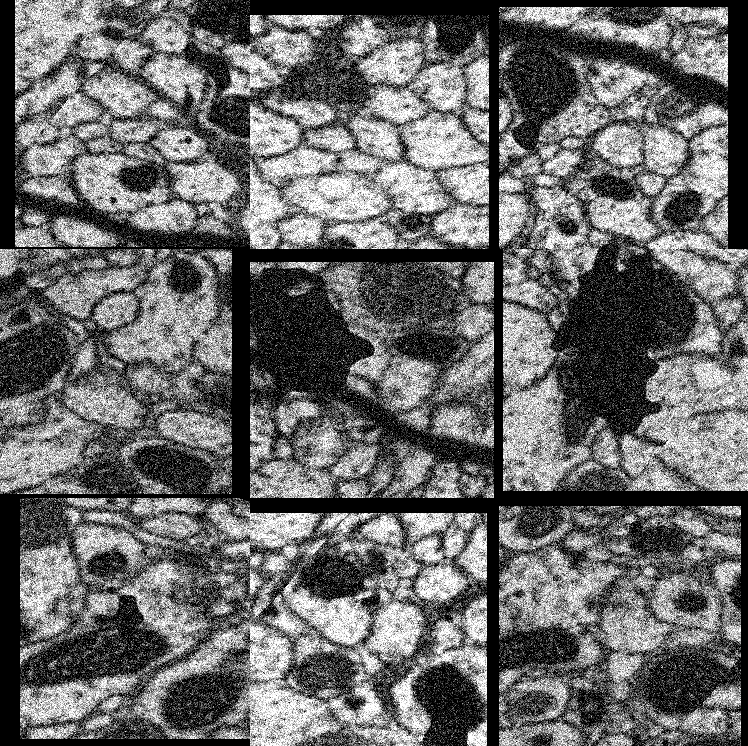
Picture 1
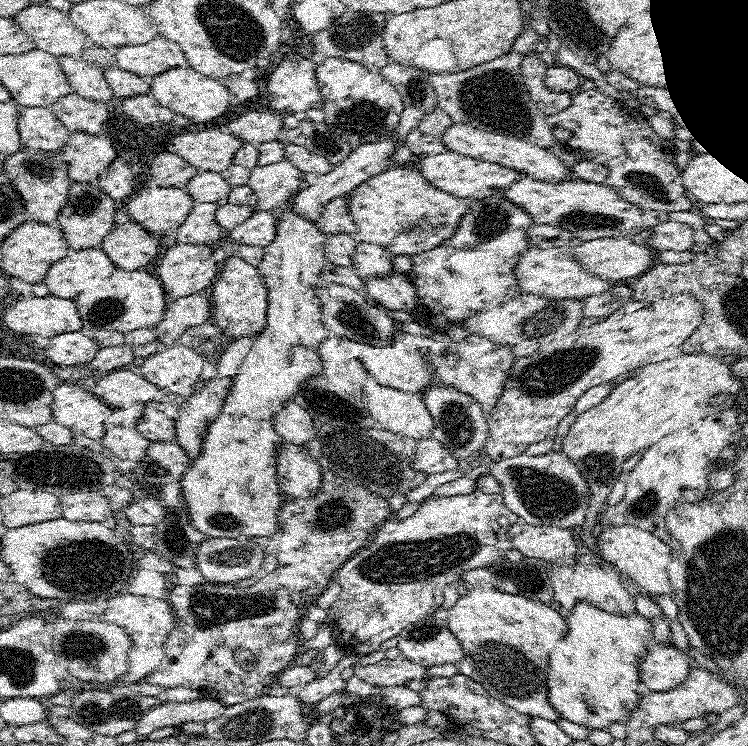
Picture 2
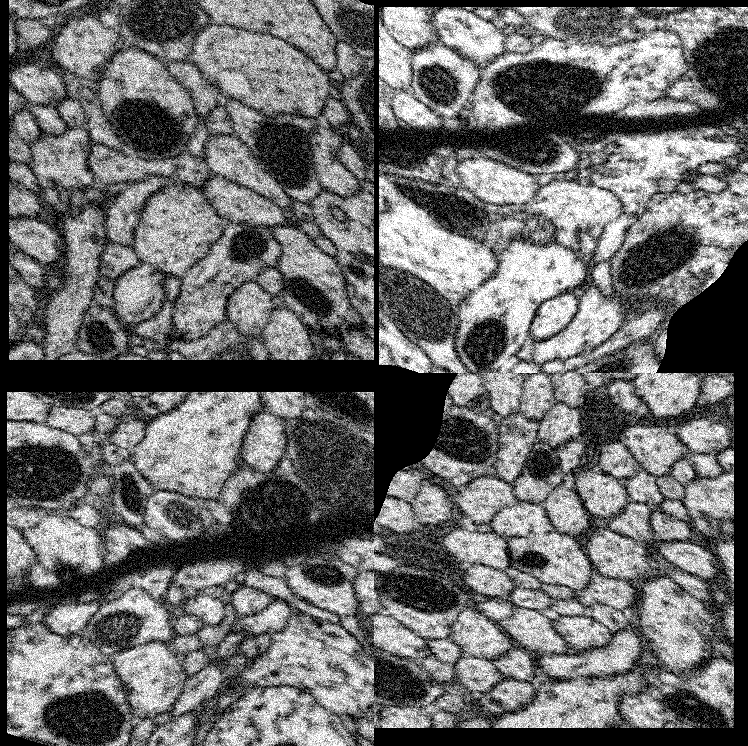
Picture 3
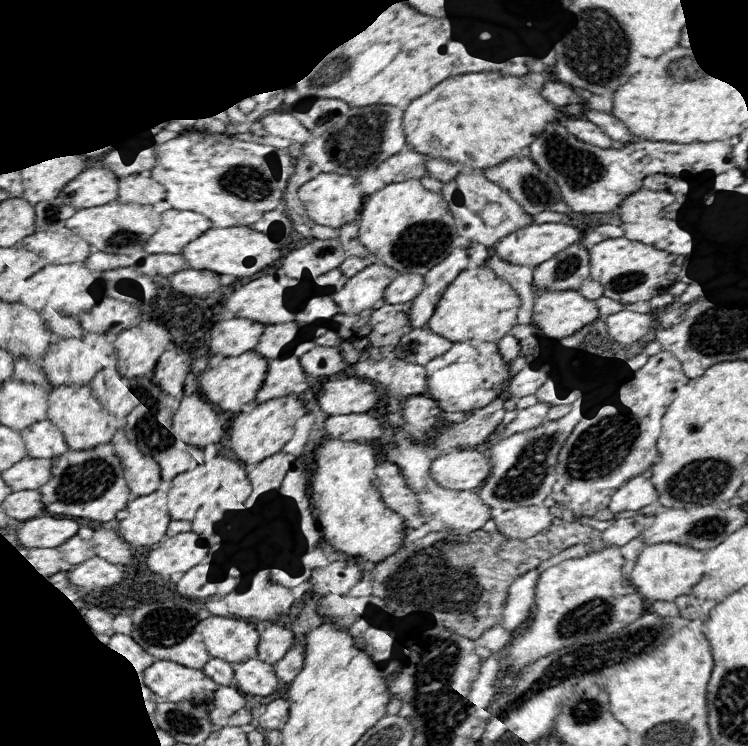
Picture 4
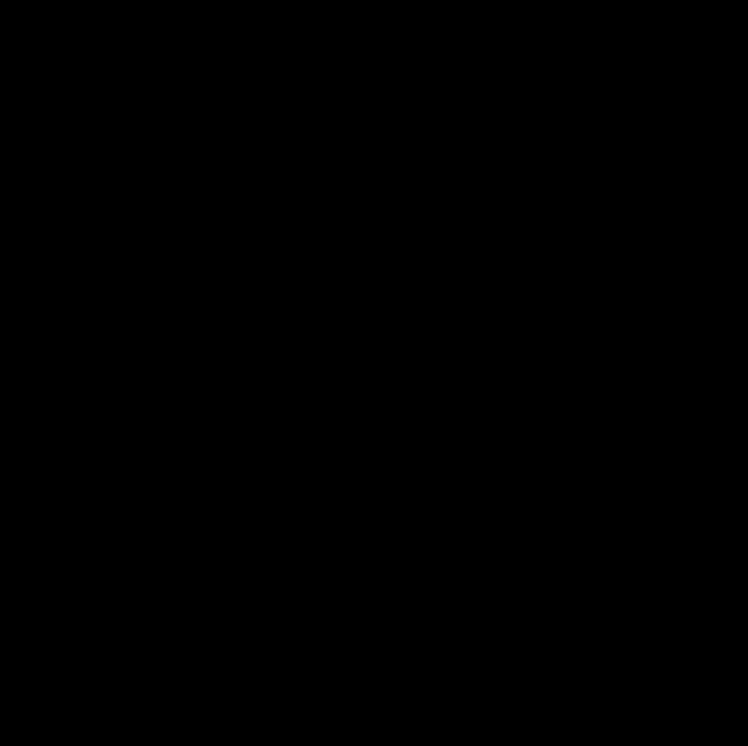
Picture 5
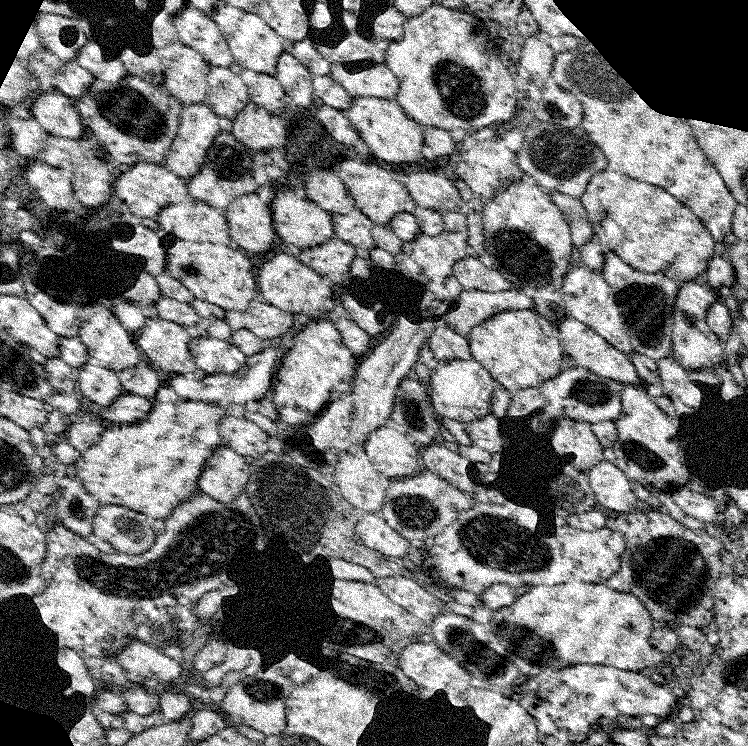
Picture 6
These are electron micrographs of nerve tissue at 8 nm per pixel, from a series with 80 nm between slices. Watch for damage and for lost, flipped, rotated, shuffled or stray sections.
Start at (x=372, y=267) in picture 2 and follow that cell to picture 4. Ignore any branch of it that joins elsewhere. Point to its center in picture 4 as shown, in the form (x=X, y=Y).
(x=465, y=377)

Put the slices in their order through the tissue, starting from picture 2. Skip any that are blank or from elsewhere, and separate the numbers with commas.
2, 1, 3, 6, 4

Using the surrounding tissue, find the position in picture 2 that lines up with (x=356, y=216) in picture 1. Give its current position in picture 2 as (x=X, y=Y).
(x=94, y=4)

